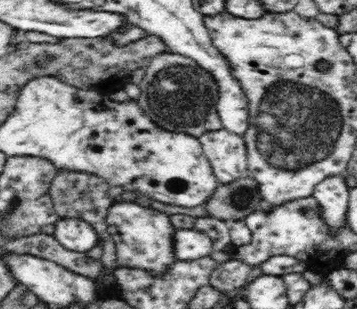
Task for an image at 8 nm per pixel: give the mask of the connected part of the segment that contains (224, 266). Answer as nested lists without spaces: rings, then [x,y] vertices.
[[[231,258],[214,268],[209,279],[209,284],[221,292],[242,287],[254,275],[254,268],[248,262]]]

